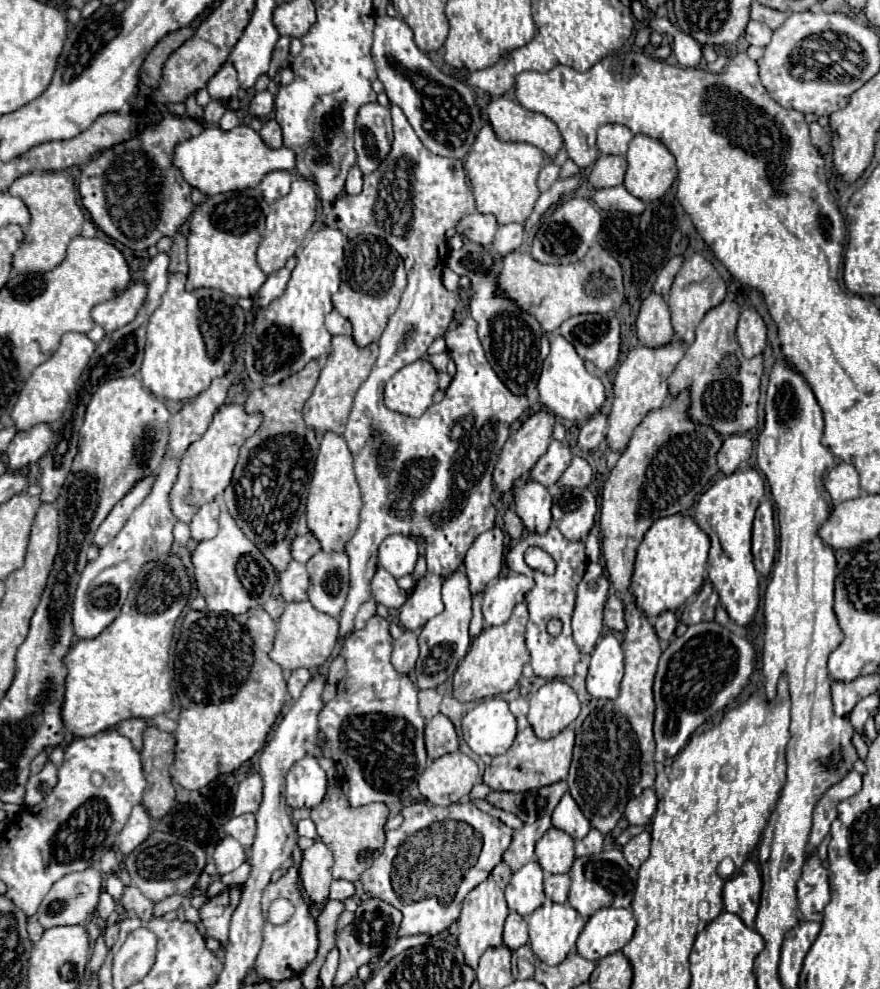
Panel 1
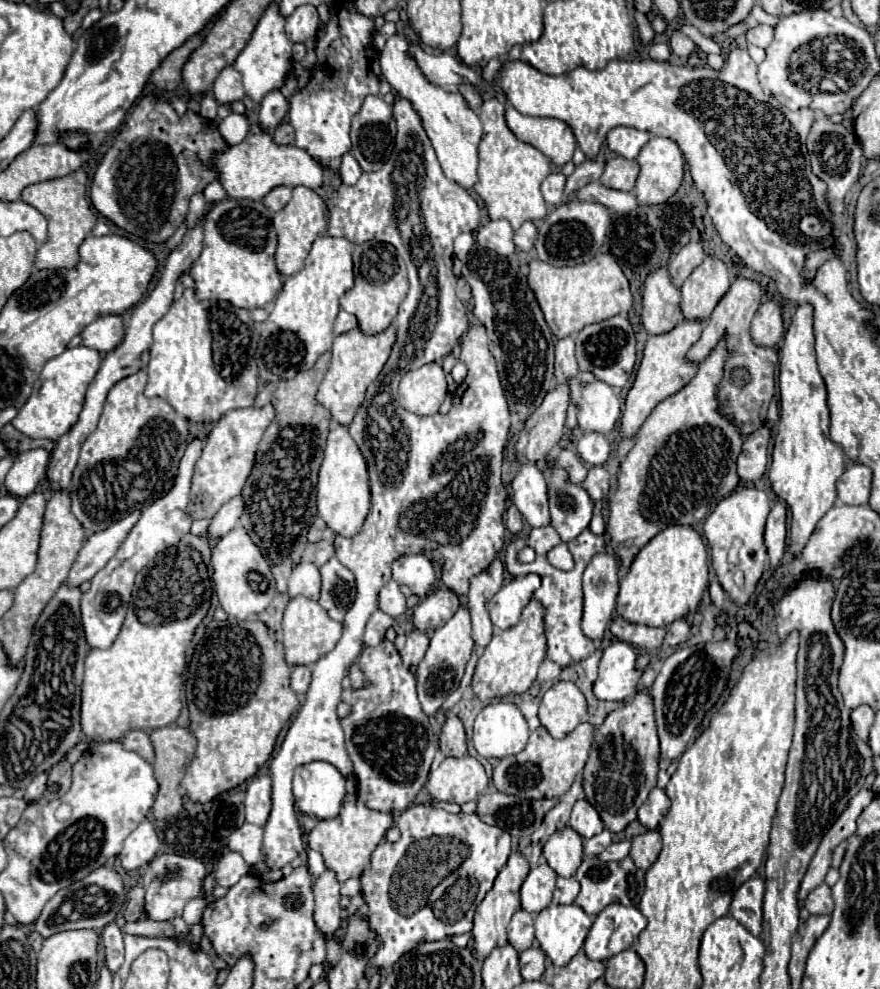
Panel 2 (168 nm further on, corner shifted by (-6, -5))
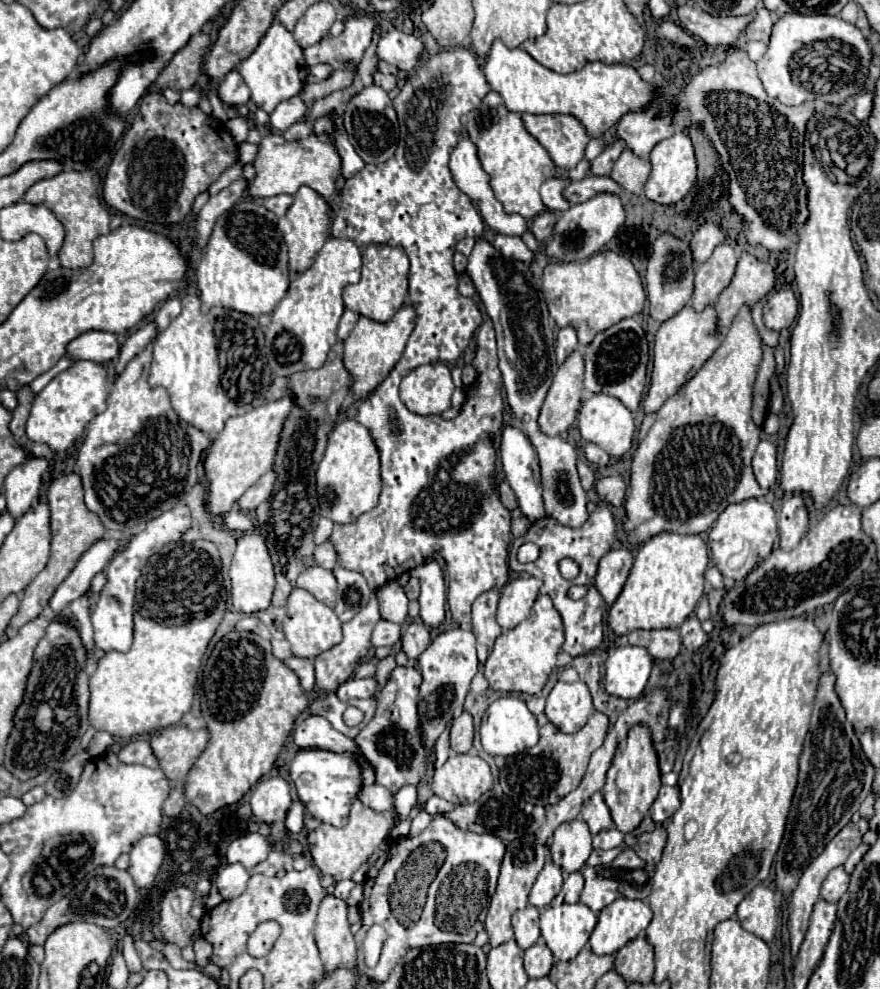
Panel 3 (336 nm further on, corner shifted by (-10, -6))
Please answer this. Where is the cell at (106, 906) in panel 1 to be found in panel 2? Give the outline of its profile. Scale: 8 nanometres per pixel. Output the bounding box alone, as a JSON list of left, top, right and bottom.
[103,923,123,973]

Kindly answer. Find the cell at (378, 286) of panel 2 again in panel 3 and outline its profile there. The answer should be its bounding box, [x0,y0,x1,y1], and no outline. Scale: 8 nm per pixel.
[343,244,409,322]

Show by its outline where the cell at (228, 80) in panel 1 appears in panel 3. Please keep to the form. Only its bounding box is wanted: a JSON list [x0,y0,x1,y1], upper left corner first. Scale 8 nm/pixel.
[219,70,249,106]

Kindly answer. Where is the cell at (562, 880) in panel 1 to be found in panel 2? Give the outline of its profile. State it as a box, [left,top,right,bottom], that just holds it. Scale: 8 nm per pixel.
[553,877,579,903]

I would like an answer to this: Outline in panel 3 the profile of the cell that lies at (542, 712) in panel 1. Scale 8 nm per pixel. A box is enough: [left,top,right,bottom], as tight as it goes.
[545,680,593,734]

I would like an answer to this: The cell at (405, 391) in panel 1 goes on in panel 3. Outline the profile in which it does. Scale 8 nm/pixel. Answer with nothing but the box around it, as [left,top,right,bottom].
[401,362,453,414]

